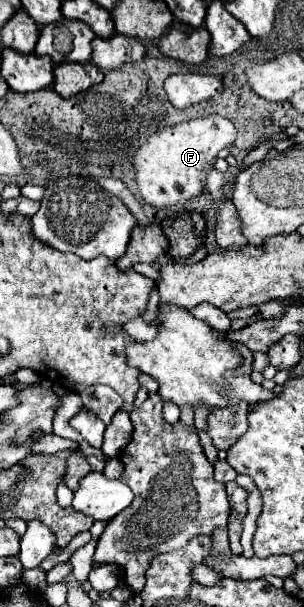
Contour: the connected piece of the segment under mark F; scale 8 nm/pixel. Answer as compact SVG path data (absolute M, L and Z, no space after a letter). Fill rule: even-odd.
M206 116L190 122L182 122L174 128L164 128L148 138L146 144L134 156L136 182L144 200L158 208L176 208L186 200L200 198L206 192L208 172L214 168L214 162L220 150L234 144L238 130L232 120L222 116Z

